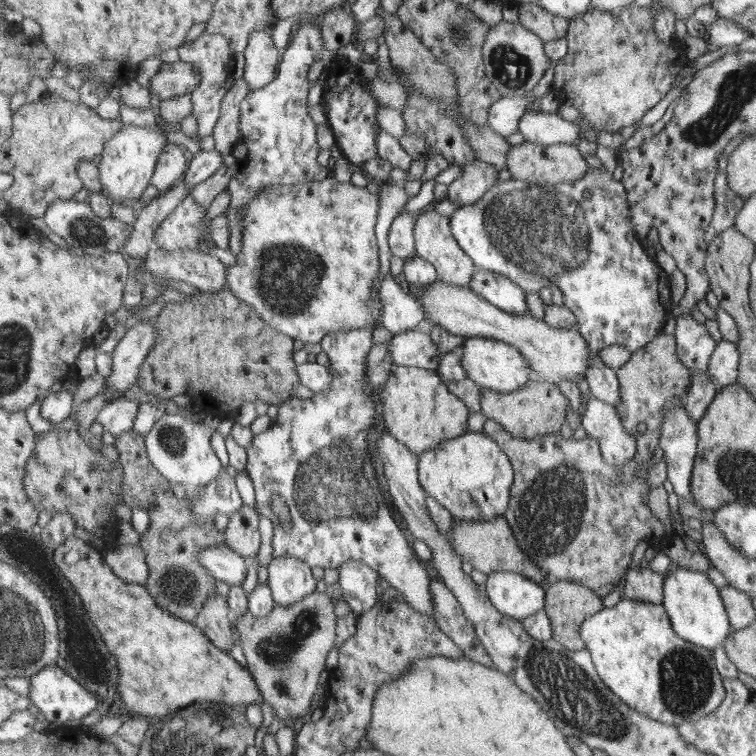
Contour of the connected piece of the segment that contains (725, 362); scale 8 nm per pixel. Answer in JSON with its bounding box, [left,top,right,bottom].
[706,340,739,386]

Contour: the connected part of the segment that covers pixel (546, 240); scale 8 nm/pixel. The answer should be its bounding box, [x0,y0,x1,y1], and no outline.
[451,166,673,353]

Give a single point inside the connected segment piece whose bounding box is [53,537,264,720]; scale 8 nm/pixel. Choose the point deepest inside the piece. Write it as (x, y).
(166, 663)

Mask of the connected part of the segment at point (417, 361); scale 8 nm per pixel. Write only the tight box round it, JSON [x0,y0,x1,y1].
[388,329,443,370]

